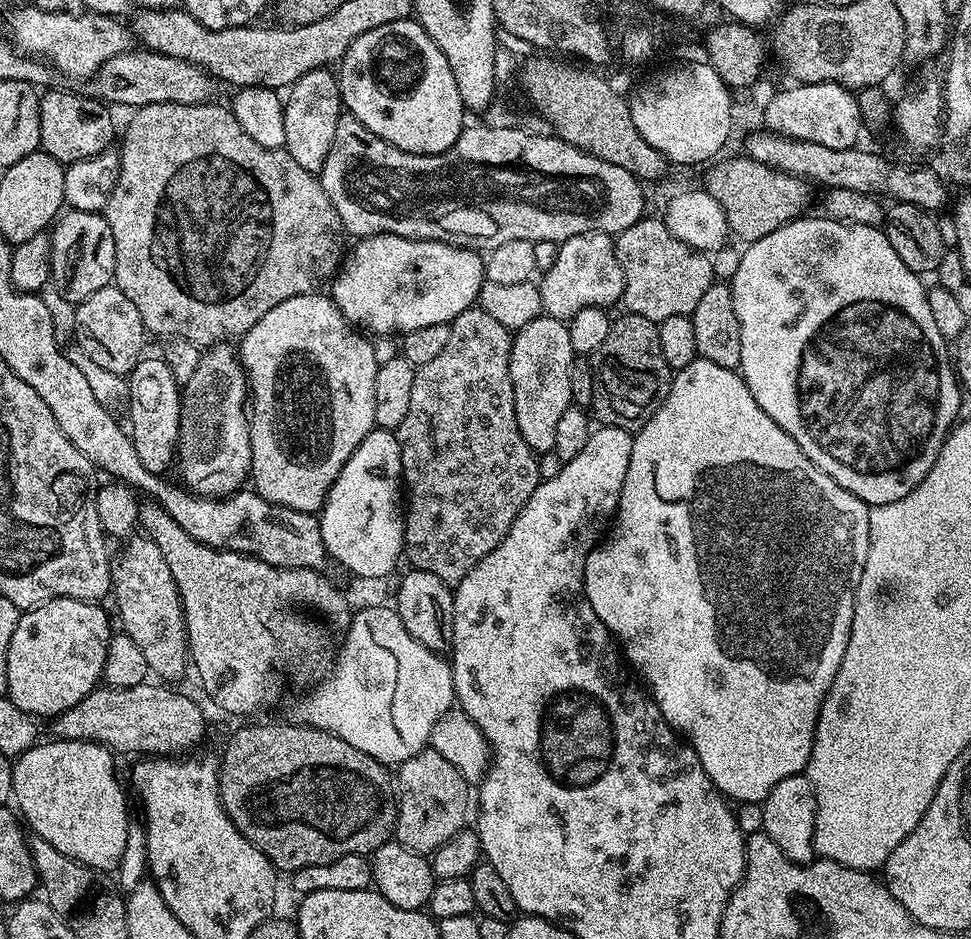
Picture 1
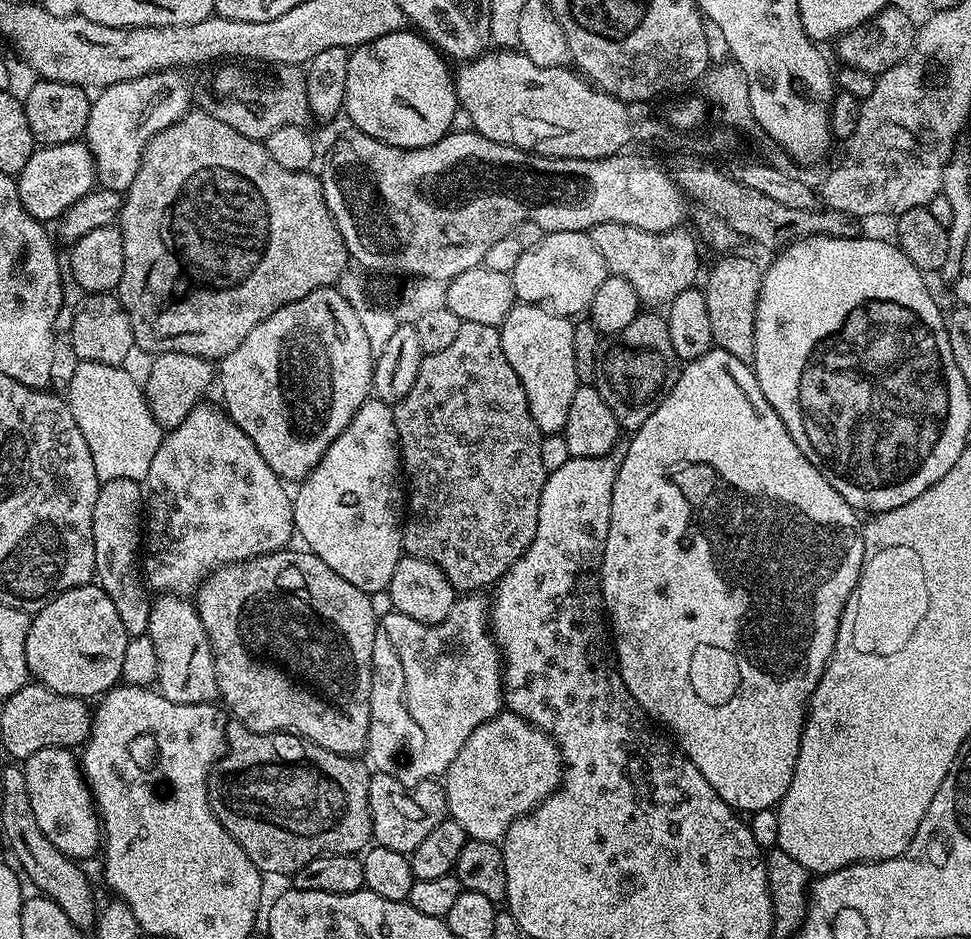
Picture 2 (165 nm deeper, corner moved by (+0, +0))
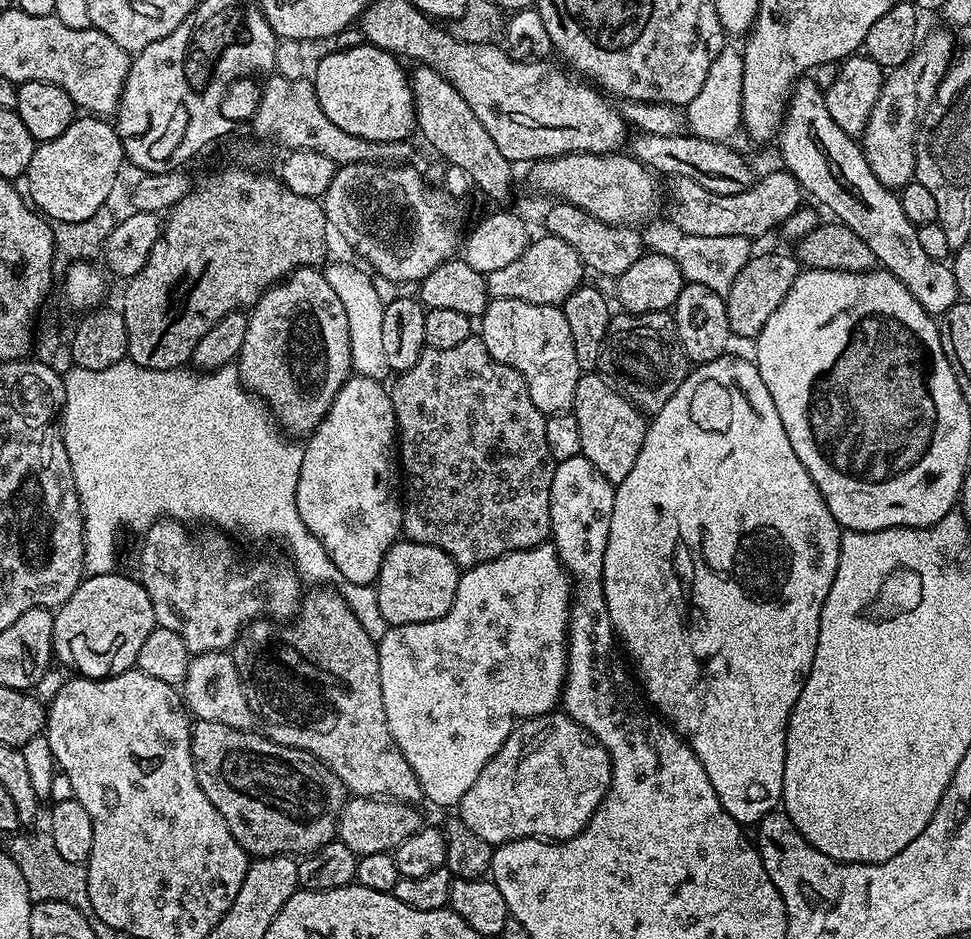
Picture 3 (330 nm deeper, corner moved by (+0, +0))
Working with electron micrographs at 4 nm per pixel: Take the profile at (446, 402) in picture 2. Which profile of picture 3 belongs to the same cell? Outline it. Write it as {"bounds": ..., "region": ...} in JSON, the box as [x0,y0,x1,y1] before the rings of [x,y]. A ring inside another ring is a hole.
{"bounds":[390,334,557,569],"region":[[[473,334],[466,338],[466,342],[453,346],[451,350],[434,350],[425,347],[418,362],[414,362],[414,366],[410,366],[410,370],[399,373],[395,379],[396,385],[391,385],[390,391],[398,433],[398,464],[402,472],[402,467],[404,467],[404,472],[408,475],[408,493],[405,491],[402,496],[403,535],[419,544],[438,546],[443,552],[450,554],[452,561],[461,569],[473,568],[499,556],[530,550],[534,546],[545,543],[552,535],[550,486],[554,482],[557,461],[553,460],[550,450],[546,446],[545,413],[540,412],[538,406],[534,406],[534,401],[530,399],[530,390],[526,390],[526,382],[522,378],[522,374],[518,374],[518,370],[494,359],[486,350],[479,335]]]}

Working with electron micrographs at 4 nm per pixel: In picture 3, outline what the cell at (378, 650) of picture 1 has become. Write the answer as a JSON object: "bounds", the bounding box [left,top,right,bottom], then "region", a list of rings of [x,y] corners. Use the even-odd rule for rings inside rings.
{"bounds":[378,542,574,809],"region":[[[545,542],[530,550],[511,552],[505,556],[494,558],[490,562],[482,562],[473,568],[463,569],[460,573],[458,590],[450,610],[442,614],[442,618],[434,618],[421,624],[394,624],[388,633],[378,641],[380,649],[380,677],[382,678],[382,702],[386,706],[386,722],[390,726],[390,734],[394,742],[402,750],[406,762],[414,770],[418,782],[424,791],[427,803],[437,804],[440,808],[455,809],[460,803],[462,794],[474,786],[478,774],[498,754],[502,742],[514,725],[522,720],[531,720],[533,716],[545,716],[561,703],[564,690],[564,678],[568,675],[568,614],[572,611],[572,594],[574,581],[565,570],[560,556],[551,543]]]}

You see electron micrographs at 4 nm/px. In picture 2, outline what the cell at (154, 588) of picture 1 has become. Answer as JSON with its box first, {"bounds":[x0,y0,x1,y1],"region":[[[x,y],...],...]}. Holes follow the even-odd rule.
{"bounds":[147,594,218,704],"region":[[[160,594],[151,601],[149,610],[149,626],[147,636],[154,642],[154,650],[158,653],[158,691],[170,702],[183,704],[211,704],[218,696],[216,681],[216,653],[212,651],[212,643],[208,640],[206,626],[202,626],[196,605],[191,599],[175,594]]]}

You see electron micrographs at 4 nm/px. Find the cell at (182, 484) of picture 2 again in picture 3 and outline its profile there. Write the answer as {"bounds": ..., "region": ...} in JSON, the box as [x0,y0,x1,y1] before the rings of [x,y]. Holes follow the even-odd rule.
{"bounds":[138,518,302,653],"region":[[[161,518],[143,533],[138,579],[154,606],[157,625],[174,630],[186,642],[189,653],[231,649],[253,620],[267,618],[288,622],[300,611],[302,581],[291,563],[256,560],[243,568],[236,564],[232,544],[219,530],[191,536],[179,520]]]}

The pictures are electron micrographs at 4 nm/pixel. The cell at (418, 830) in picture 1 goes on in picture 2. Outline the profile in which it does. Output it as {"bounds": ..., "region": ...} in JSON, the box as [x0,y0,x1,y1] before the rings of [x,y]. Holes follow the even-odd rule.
{"bounds":[370,771,448,854],"region":[[[373,771],[370,782],[370,818],[372,819],[372,838],[381,848],[398,850],[411,854],[414,846],[438,826],[448,816],[448,803],[443,787],[436,780],[424,780],[420,784],[407,785],[398,782],[385,772]]]}

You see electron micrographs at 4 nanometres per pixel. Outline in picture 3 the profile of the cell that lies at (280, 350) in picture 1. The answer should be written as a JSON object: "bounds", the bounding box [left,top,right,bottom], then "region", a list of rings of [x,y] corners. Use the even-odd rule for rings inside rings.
{"bounds":[238,267,353,438],"region":[[[319,267],[296,268],[290,275],[285,276],[279,284],[272,285],[271,288],[268,288],[267,291],[260,295],[259,302],[252,305],[250,311],[247,313],[247,318],[246,339],[242,342],[242,350],[238,357],[240,383],[243,384],[253,396],[259,396],[260,399],[268,405],[269,412],[276,417],[277,421],[279,421],[293,437],[301,436],[301,438],[307,438],[311,436],[312,431],[319,426],[324,415],[330,410],[330,406],[334,402],[334,398],[338,394],[340,387],[348,381],[349,376],[353,375],[352,359],[350,358],[350,334],[346,326],[346,310],[342,310],[342,302],[338,302],[338,294],[334,294],[327,275],[325,275]]]}

